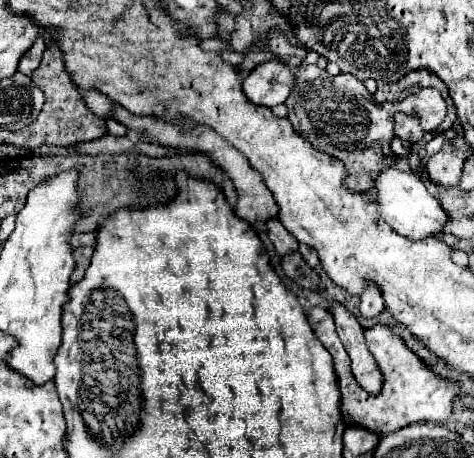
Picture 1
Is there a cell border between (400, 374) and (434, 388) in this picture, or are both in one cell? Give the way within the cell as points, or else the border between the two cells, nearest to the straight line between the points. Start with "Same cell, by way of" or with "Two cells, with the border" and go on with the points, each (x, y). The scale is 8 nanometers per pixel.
Same cell, by way of (417, 385)

